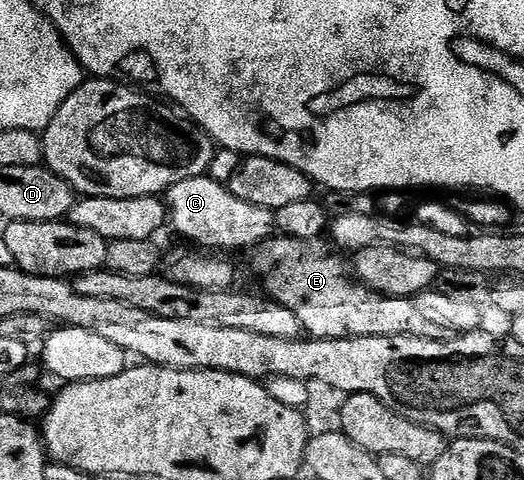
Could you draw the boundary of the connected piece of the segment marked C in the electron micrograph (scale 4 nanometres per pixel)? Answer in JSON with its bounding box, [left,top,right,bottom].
[165,176,276,251]

